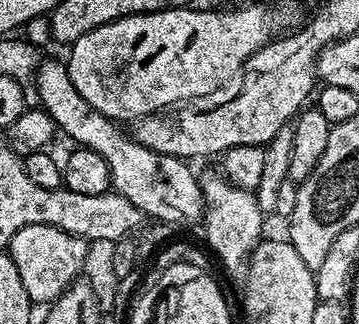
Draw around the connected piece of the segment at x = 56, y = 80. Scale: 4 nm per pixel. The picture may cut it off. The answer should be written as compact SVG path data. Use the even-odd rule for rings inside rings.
M45 59L40 67L36 70L36 85L38 86L38 94L40 95L39 107L50 114L50 118L54 118L56 127L61 133L64 132L73 141L73 145L81 148L89 148L97 152L99 156L106 162L108 167L108 178L111 187L134 203L145 214L145 217L153 221L168 222L177 226L182 226L184 222L190 224L196 220L201 221L205 214L205 202L201 183L191 172L189 165L185 161L180 160L176 156L167 156L166 154L158 154L158 150L150 150L146 146L142 146L136 141L136 137L124 132L117 121L104 116L98 110L94 110L94 106L90 106L90 102L86 102L86 98L82 98L82 94L78 94L78 90L74 90L74 82L70 82L70 74L68 73L67 63L63 59L48 60Z

